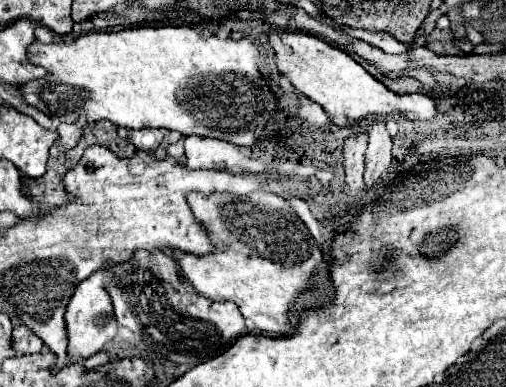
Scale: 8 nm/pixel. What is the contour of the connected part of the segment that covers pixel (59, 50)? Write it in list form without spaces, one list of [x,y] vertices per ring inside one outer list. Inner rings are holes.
[[[181,25],[181,27],[133,27],[133,29],[121,29],[121,31],[111,31],[111,33],[89,33],[89,35],[81,35],[77,37],[73,43],[65,43],[65,41],[55,41],[51,45],[43,45],[39,41],[35,41],[29,47],[29,61],[35,65],[43,65],[43,69],[47,69],[51,75],[47,79],[37,79],[31,81],[29,85],[19,87],[23,91],[23,97],[29,105],[35,105],[37,109],[41,109],[45,115],[49,117],[57,117],[59,121],[65,123],[75,123],[79,119],[79,115],[85,115],[87,121],[101,121],[107,119],[111,123],[115,123],[117,127],[129,127],[129,129],[143,129],[143,127],[157,127],[157,129],[173,129],[179,131],[181,135],[199,135],[199,137],[213,137],[213,139],[221,139],[221,141],[229,141],[235,145],[253,145],[263,137],[263,131],[267,129],[267,125],[275,123],[277,115],[283,111],[279,107],[279,101],[275,99],[267,79],[261,75],[259,71],[259,49],[249,41],[249,39],[219,39],[215,35],[211,37],[203,37],[197,29],[189,27],[189,25]]]

